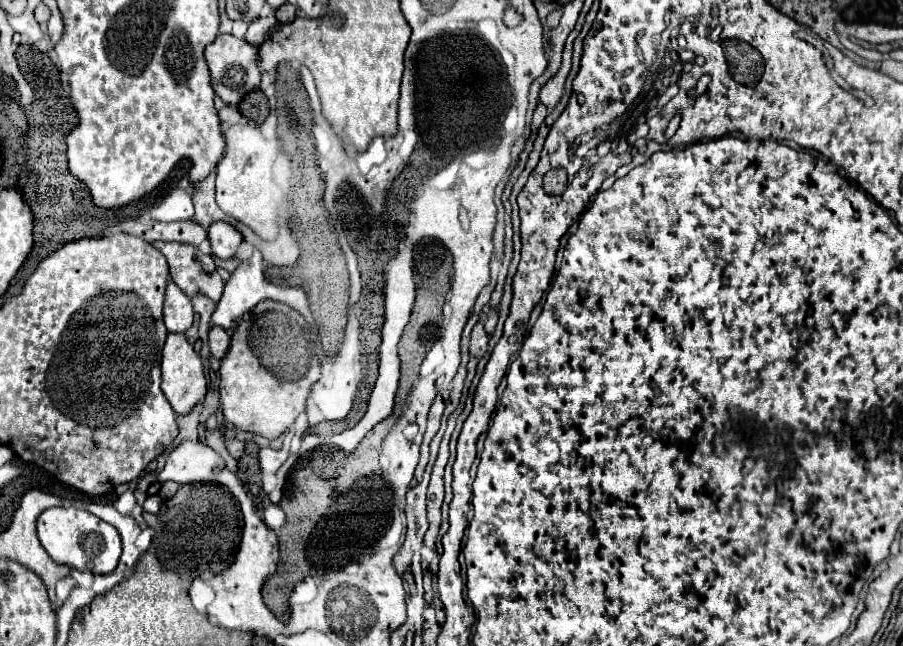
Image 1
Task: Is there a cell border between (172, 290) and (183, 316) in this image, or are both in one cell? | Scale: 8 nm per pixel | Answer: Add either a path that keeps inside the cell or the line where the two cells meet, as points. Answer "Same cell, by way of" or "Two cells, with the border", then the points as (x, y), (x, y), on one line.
Same cell, by way of (177, 303)

